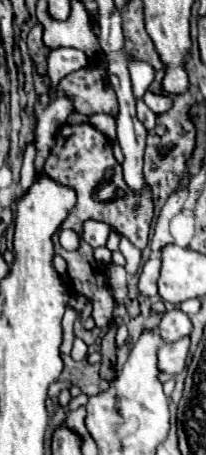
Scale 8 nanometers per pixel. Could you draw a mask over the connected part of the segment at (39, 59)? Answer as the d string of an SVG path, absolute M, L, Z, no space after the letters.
M37 23L37 25L29 31L29 35L27 35L27 45L29 45L29 55L31 55L33 63L35 63L37 73L39 73L39 75L45 75L45 73L47 73L47 57L49 57L51 49L43 43L41 35L43 35L43 25Z

